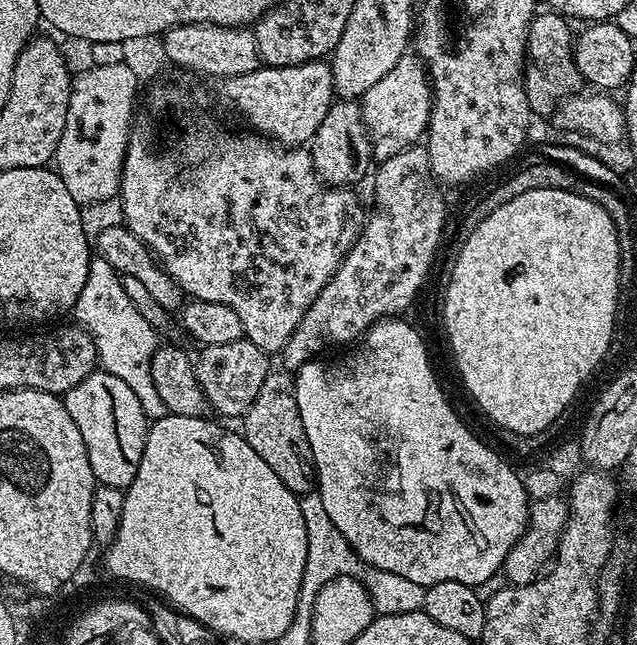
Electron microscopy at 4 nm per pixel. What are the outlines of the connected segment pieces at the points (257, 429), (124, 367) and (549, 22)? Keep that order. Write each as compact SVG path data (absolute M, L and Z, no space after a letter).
M272 370L262 384L258 396L248 412L242 417L242 435L253 448L254 454L262 458L282 478L282 482L291 492L311 493L316 488L316 463L314 450L310 450L310 438L302 426L302 414L298 414L296 401L296 382L293 373L288 370Z
M93 255L88 267L86 286L82 286L82 294L78 294L75 316L75 323L92 336L99 367L114 374L114 378L122 378L122 382L130 386L134 398L138 398L138 406L142 406L149 421L164 417L166 413L162 398L154 387L154 378L150 378L150 362L158 347L158 334L150 326L150 322L146 322L146 318L138 314L138 309L134 307L134 302L130 302L126 290L122 290L120 273L98 255Z
M551 10L537 11L532 17L524 66L524 89L533 113L551 113L557 101L573 95L579 89L576 87L581 87L580 71L574 55L574 31L572 32L571 26L573 27L559 12Z

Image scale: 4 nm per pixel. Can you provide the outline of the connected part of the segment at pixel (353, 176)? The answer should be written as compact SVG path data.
M337 99L326 110L322 126L312 135L310 141L312 165L319 180L334 188L347 189L348 184L356 184L373 167L372 143L368 140L368 131L360 113L359 103L355 100Z

